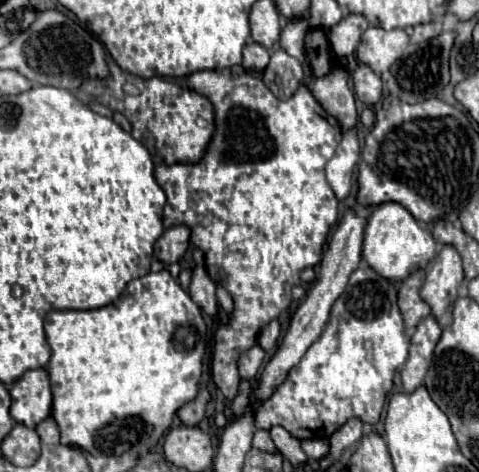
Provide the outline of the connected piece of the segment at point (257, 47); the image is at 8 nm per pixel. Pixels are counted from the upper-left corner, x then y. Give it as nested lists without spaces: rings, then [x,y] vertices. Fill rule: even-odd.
[[[247,43],[243,47],[243,67],[253,73],[261,73],[269,63],[269,51],[261,43]]]

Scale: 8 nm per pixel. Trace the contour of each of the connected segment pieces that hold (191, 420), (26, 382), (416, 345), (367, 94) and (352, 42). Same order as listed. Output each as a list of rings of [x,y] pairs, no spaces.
[[[199,387],[197,397],[195,397],[193,401],[185,403],[185,405],[177,411],[177,417],[179,417],[185,425],[189,425],[189,427],[197,425],[197,423],[205,417],[205,405],[207,405],[207,401],[209,401],[209,391],[207,391],[205,387]]]
[[[45,369],[25,371],[11,387],[11,417],[27,427],[35,427],[51,413],[51,387]]]
[[[427,315],[421,319],[417,325],[413,337],[411,337],[411,347],[409,347],[409,357],[401,369],[401,381],[405,391],[415,391],[421,383],[423,377],[429,369],[429,363],[433,359],[433,349],[441,337],[441,327],[433,319],[433,315]]]
[[[359,63],[359,67],[353,71],[353,85],[357,99],[361,99],[365,105],[375,105],[381,101],[381,77],[373,73],[371,67]]]
[[[349,13],[347,17],[343,17],[335,27],[331,27],[329,31],[329,43],[333,49],[333,55],[337,59],[345,59],[349,55],[355,53],[357,43],[363,35],[363,31],[369,27],[367,19],[363,15],[353,15]]]

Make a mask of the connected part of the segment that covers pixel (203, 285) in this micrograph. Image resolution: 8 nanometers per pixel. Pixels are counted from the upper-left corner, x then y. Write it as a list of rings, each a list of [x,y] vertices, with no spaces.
[[[197,265],[193,269],[191,285],[189,285],[191,299],[211,317],[217,315],[217,297],[215,297],[215,283],[209,279],[203,265]]]

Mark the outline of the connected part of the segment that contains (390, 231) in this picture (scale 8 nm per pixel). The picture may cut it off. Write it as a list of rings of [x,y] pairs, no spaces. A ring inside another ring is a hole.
[[[381,203],[373,209],[373,215],[367,221],[361,259],[381,277],[391,283],[405,281],[413,271],[425,269],[427,263],[435,257],[435,241],[431,233],[427,233],[413,215],[401,207],[399,203]]]

